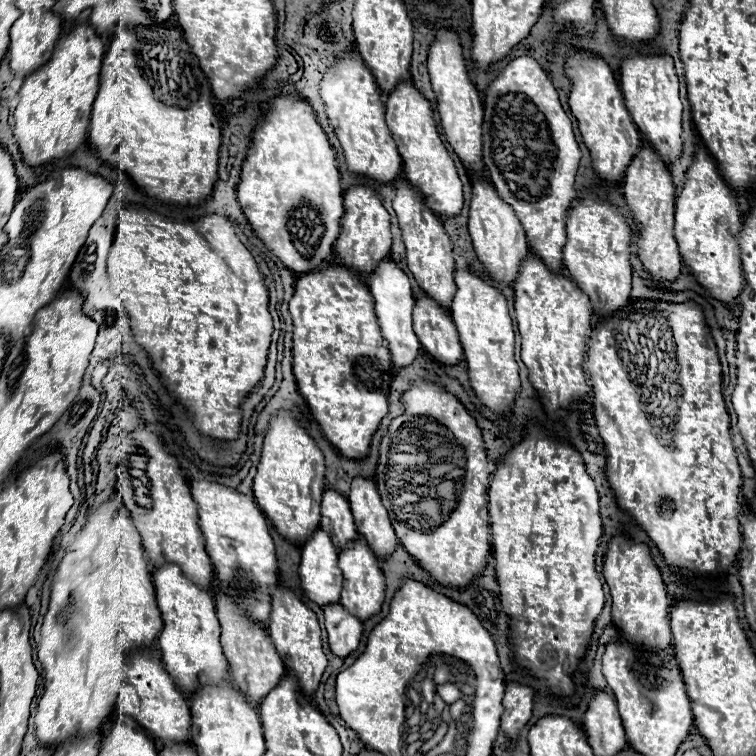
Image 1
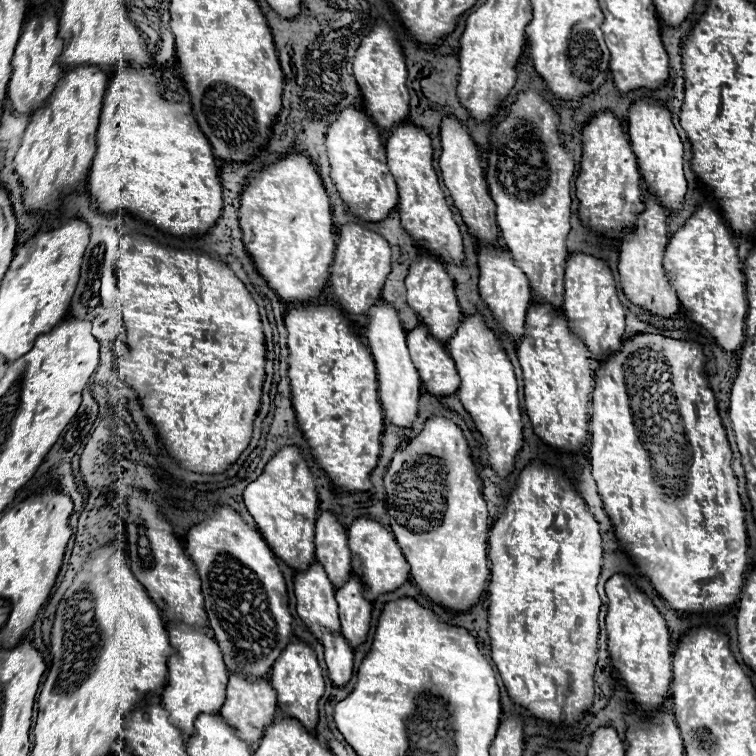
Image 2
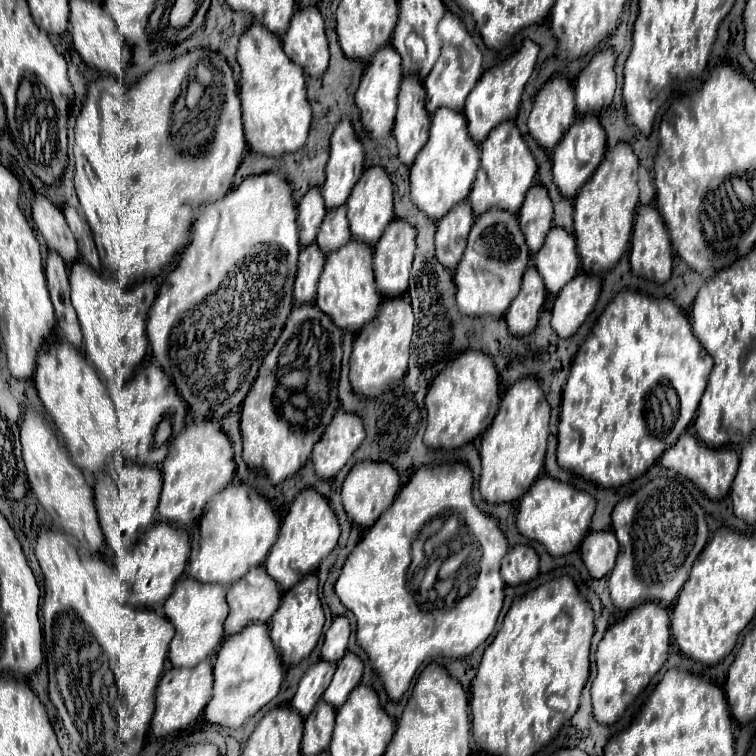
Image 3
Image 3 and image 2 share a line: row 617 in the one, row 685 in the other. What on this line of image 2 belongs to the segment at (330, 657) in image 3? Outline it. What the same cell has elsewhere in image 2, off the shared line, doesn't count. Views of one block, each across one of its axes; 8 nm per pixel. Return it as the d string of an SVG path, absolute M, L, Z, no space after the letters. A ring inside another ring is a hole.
M326 632L322 636L324 660L334 686L346 686L354 670L354 650L340 632Z

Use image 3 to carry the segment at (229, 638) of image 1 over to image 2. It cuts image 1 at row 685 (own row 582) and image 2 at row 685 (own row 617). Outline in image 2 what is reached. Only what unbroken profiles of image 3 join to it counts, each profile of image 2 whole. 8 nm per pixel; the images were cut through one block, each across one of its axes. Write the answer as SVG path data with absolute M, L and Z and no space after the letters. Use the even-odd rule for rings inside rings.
M230 674L226 702L220 708L220 716L224 716L224 720L238 730L240 738L248 740L252 748L258 748L258 742L264 736L264 726L268 726L274 720L274 714L276 714L276 690L272 688L268 678L250 680L248 676Z

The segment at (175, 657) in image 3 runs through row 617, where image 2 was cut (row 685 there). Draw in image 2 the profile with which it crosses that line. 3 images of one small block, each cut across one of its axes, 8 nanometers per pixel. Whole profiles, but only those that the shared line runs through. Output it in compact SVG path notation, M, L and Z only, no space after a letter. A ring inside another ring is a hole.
M184 622L168 624L172 654L168 656L168 684L162 692L166 710L170 712L172 724L176 724L182 734L194 734L194 720L200 712L218 712L224 704L228 668L222 660L220 646L206 628L192 628Z

